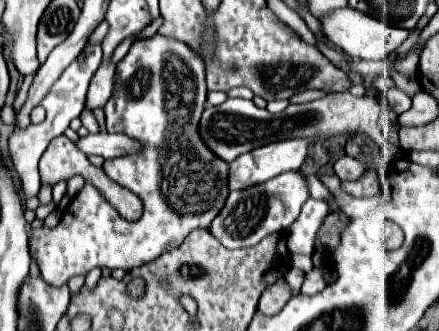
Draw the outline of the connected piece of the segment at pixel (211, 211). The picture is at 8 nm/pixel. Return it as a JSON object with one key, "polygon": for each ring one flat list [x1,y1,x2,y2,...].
{"polygon":[[163,34,133,42,127,56,117,64,115,94,103,110,107,118,107,130,115,134,127,134,129,138,141,142,141,150,137,154,125,154,113,160,105,160,103,172,113,182,129,188,143,200,143,216,137,222,123,220,117,210,105,202,97,188,85,183,71,200,57,228,49,230,43,226,33,230,29,248,35,254,41,278,47,284,61,288,73,276,87,276,93,268,123,268,129,272,153,262,155,258,159,258,159,254,181,246,189,232,193,232,195,228,209,228,229,196,229,162,215,156,199,136,199,118,205,110,205,96,205,64,185,42]]}

